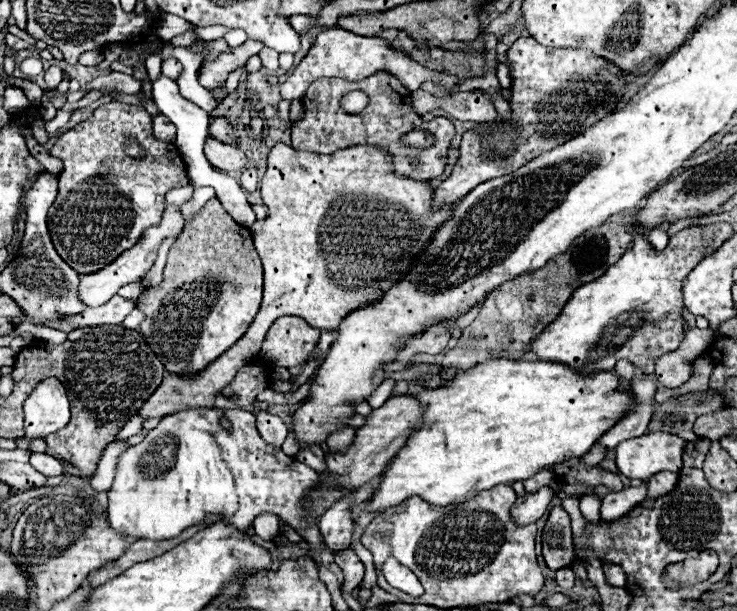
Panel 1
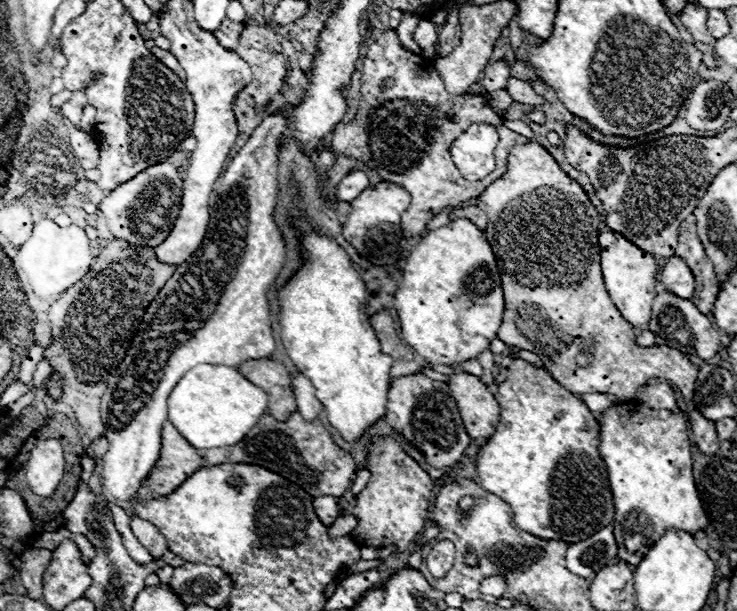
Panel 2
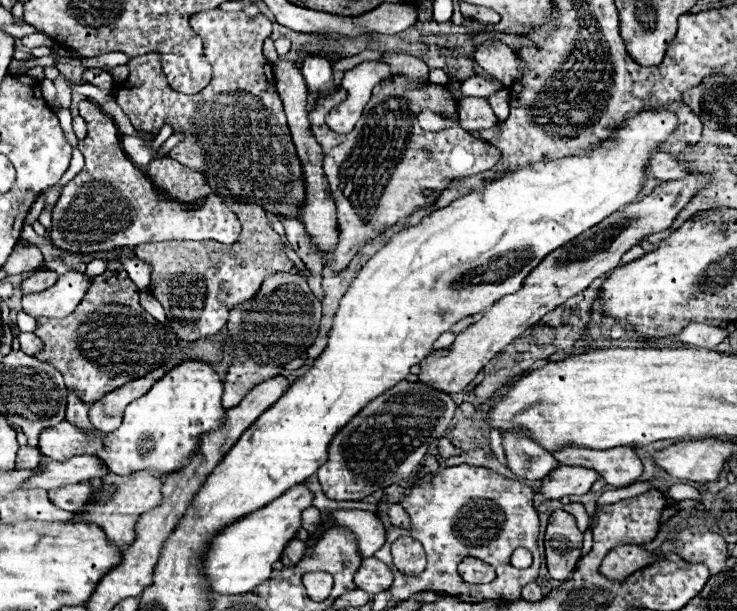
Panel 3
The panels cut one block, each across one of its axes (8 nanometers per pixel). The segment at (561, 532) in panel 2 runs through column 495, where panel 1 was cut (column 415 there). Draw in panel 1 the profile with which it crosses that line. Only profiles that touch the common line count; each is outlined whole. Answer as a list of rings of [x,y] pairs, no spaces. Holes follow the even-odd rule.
[[[496,358],[496,360],[488,360],[482,364],[476,364],[474,368],[458,374],[456,378],[452,378],[448,382],[448,386],[436,388],[436,390],[422,390],[420,394],[416,394],[416,398],[424,404],[424,428],[416,434],[412,434],[408,440],[408,444],[394,456],[394,460],[388,464],[386,474],[382,476],[380,488],[374,492],[374,496],[370,498],[368,510],[386,510],[394,504],[404,502],[408,496],[422,496],[424,500],[428,500],[430,504],[438,504],[438,506],[448,506],[448,504],[462,504],[466,500],[470,500],[472,496],[476,496],[482,490],[490,490],[496,484],[510,484],[516,480],[526,480],[530,478],[534,472],[538,472],[540,468],[558,464],[558,462],[566,462],[570,458],[582,458],[592,446],[594,442],[604,436],[610,428],[614,428],[622,416],[626,416],[638,402],[634,398],[634,394],[630,392],[630,384],[626,386],[624,392],[618,390],[620,380],[614,372],[594,372],[594,374],[582,374],[576,368],[570,368],[568,364],[560,364],[560,362],[548,362],[548,360],[538,360],[538,362],[520,362],[520,360],[510,360],[510,358]]]

